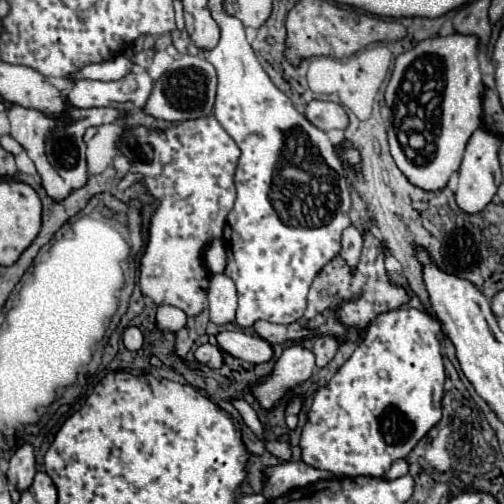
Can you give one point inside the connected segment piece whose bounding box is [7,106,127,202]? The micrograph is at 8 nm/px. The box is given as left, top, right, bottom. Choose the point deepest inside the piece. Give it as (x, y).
(56, 147)

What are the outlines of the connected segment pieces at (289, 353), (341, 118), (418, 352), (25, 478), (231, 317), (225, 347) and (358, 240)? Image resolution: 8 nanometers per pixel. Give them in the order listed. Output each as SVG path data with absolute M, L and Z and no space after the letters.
M293 344L283 350L267 382L253 388L259 404L267 408L267 398L281 398L291 386L305 382L315 368L315 356L303 344Z
M313 100L309 102L307 106L307 112L305 112L307 120L311 124L315 124L319 130L327 132L327 130L345 130L349 126L349 116L347 112L343 110L341 104L335 104L335 102L321 102L321 100Z
M399 308L399 310L387 310L387 312L381 312L377 314L377 318L371 322L371 328L367 328L367 334L365 338L359 342L357 350L351 354L351 358L335 372L335 376L329 380L329 384L325 384L323 388L317 390L315 398L313 398L313 404L311 404L311 410L307 414L307 422L303 426L303 432L301 432L301 458L305 464L309 466L315 466L319 470L329 470L333 472L335 476L383 476L391 462L397 460L397 458L405 458L413 448L415 444L441 420L441 398L443 398L443 384L445 384L445 366L443 366L443 324L429 312L425 310L415 310L415 308Z
M23 444L9 460L9 470L7 470L7 480L9 484L19 490L25 492L35 476L35 456L33 456L33 448L29 444Z
M213 274L207 290L209 298L209 312L211 322L223 326L235 322L235 310L237 310L237 288L233 286L233 280L225 274Z
M221 332L217 334L217 342L223 352L253 364L263 364L273 358L271 344L259 336L251 336L245 332Z
M347 226L347 228L343 230L341 256L345 258L345 262L347 262L349 266L355 266L355 264L359 262L361 248L363 248L363 234L361 234L355 226Z

